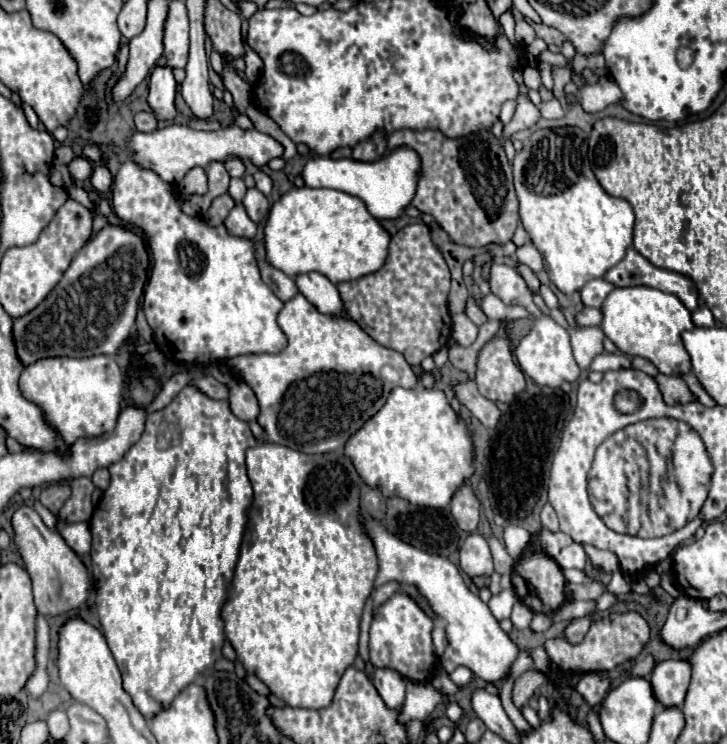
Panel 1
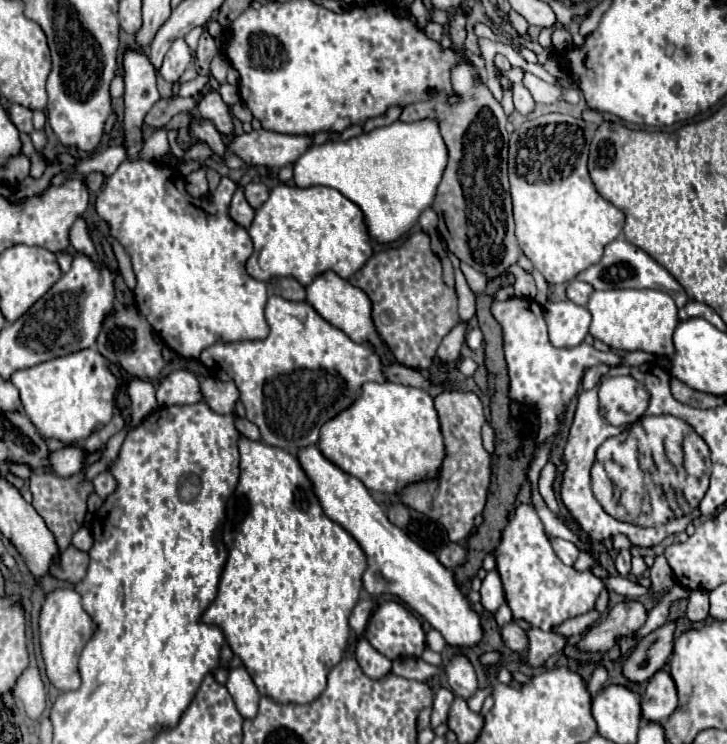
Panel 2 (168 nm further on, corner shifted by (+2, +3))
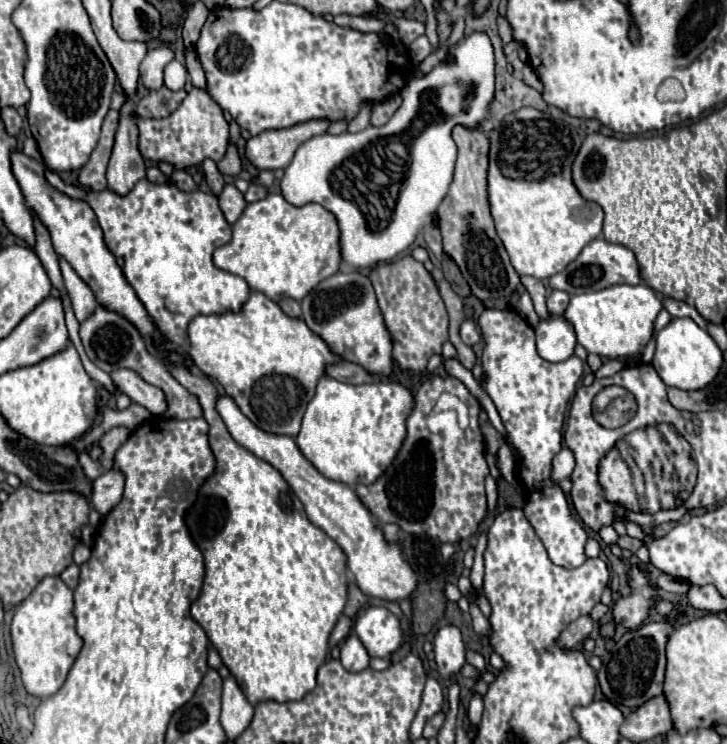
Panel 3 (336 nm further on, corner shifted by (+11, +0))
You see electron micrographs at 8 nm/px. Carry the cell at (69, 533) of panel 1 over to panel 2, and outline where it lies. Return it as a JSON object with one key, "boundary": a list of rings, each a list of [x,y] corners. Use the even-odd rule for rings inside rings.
{"boundary":[[[80,527],[74,535],[72,535],[72,545],[76,549],[82,549],[82,551],[88,551],[90,545],[92,545],[92,537],[90,537],[90,531],[86,527]]]}

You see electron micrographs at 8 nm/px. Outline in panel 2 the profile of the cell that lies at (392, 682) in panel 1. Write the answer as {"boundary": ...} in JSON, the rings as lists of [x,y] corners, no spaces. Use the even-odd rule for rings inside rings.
{"boundary":[[[362,639],[356,647],[356,659],[362,667],[362,671],[370,679],[384,679],[392,671],[392,661],[382,657],[366,639]]]}

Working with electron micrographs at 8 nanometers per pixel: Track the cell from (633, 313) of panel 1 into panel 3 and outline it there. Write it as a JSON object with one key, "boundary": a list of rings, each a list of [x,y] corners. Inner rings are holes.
{"boundary":[[[615,284],[597,292],[573,296],[563,318],[573,324],[577,342],[601,358],[627,358],[643,352],[653,336],[653,320],[661,310],[659,296],[645,284]]]}

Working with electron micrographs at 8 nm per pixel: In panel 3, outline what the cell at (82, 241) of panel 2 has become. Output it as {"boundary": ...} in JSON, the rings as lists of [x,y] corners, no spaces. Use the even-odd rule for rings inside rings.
{"boundary":[[[97,306],[95,314],[91,318],[87,318],[85,322],[81,322],[79,334],[81,334],[81,340],[83,340],[83,346],[85,346],[89,360],[97,368],[101,368],[105,372],[111,372],[117,368],[131,368],[131,370],[139,372],[145,382],[159,386],[165,394],[165,400],[167,400],[167,410],[163,412],[165,418],[187,420],[187,418],[199,418],[201,416],[201,406],[197,404],[197,398],[193,394],[185,392],[185,388],[181,388],[181,384],[177,384],[177,380],[169,374],[169,370],[163,366],[163,362],[153,352],[149,352],[143,336],[123,316]]]}

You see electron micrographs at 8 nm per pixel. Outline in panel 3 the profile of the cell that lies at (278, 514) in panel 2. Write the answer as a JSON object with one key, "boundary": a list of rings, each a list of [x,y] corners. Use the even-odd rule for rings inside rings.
{"boundary":[[[169,364],[167,368],[181,386],[187,386],[187,390],[197,396],[203,418],[209,422],[211,450],[217,450],[213,452],[215,474],[199,486],[193,508],[185,512],[187,530],[205,558],[205,580],[199,598],[191,604],[191,616],[205,630],[223,664],[235,676],[239,688],[253,706],[265,700],[301,700],[315,688],[317,668],[327,656],[329,632],[347,602],[347,558],[337,542],[307,518],[303,504],[283,476],[269,462],[257,458],[229,436],[221,416],[217,416],[213,408],[217,388],[201,388],[215,384],[201,372],[191,374],[185,368]]]}

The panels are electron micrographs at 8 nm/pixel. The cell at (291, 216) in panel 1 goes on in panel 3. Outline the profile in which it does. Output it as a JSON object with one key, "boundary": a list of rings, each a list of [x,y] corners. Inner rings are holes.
{"boundary":[[[281,194],[247,204],[233,224],[233,238],[213,252],[213,264],[245,278],[251,290],[263,292],[273,302],[281,298],[303,300],[321,280],[341,266],[337,256],[337,220],[319,204],[293,208]]]}

